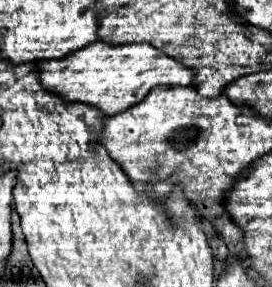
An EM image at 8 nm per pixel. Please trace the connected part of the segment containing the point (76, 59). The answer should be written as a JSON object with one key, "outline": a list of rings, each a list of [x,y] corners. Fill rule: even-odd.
{"outline":[[[97,40],[65,58],[41,62],[41,84],[45,90],[61,94],[61,98],[65,98],[67,102],[85,102],[85,104],[97,106],[101,112],[105,112],[105,116],[119,114],[119,112],[131,108],[133,104],[139,104],[149,94],[149,90],[155,86],[161,86],[161,84],[191,86],[193,78],[195,78],[195,70],[189,70],[189,66],[183,66],[177,58],[169,58],[165,52],[157,50],[151,44],[117,44],[117,46],[113,46],[113,44]]]}

